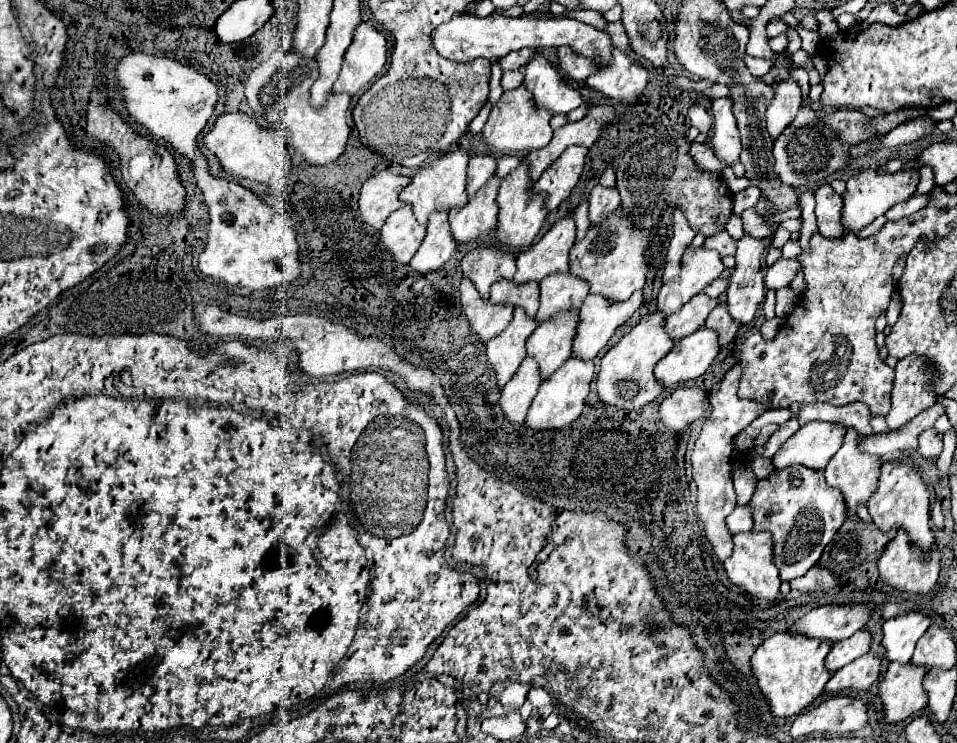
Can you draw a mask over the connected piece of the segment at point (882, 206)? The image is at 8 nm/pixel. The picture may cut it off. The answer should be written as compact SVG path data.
M867 167L857 171L847 181L847 193L843 195L843 227L849 231L859 231L873 223L877 217L885 215L897 203L903 203L913 197L919 183L917 171L899 171L899 173L883 173L881 167Z

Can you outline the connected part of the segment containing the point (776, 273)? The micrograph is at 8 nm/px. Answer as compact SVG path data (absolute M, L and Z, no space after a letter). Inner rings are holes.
M779 259L767 269L766 289L778 290L789 286L799 271L801 271L801 263L797 259Z

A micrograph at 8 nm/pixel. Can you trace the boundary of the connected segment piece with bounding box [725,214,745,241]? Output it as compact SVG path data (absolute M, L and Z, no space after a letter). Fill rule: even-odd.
M733 214L729 221L727 221L725 229L731 233L731 237L733 237L735 241L739 241L739 239L741 239L741 235L745 233L745 231L743 231L743 223L741 223L741 217L735 214Z

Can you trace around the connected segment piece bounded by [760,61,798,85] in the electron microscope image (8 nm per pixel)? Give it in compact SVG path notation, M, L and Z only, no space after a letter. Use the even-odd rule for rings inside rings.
M792 61L786 63L782 67L772 66L770 72L760 78L767 85L771 85L776 80L785 80L789 78L789 70L798 68Z

